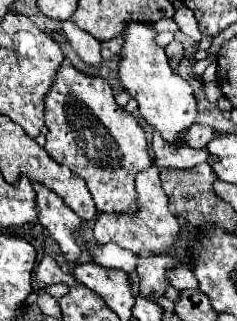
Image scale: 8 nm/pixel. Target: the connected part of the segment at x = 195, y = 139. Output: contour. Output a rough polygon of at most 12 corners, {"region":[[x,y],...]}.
{"region":[[191,125],[187,145],[195,149],[207,147],[217,129],[209,125]]}

